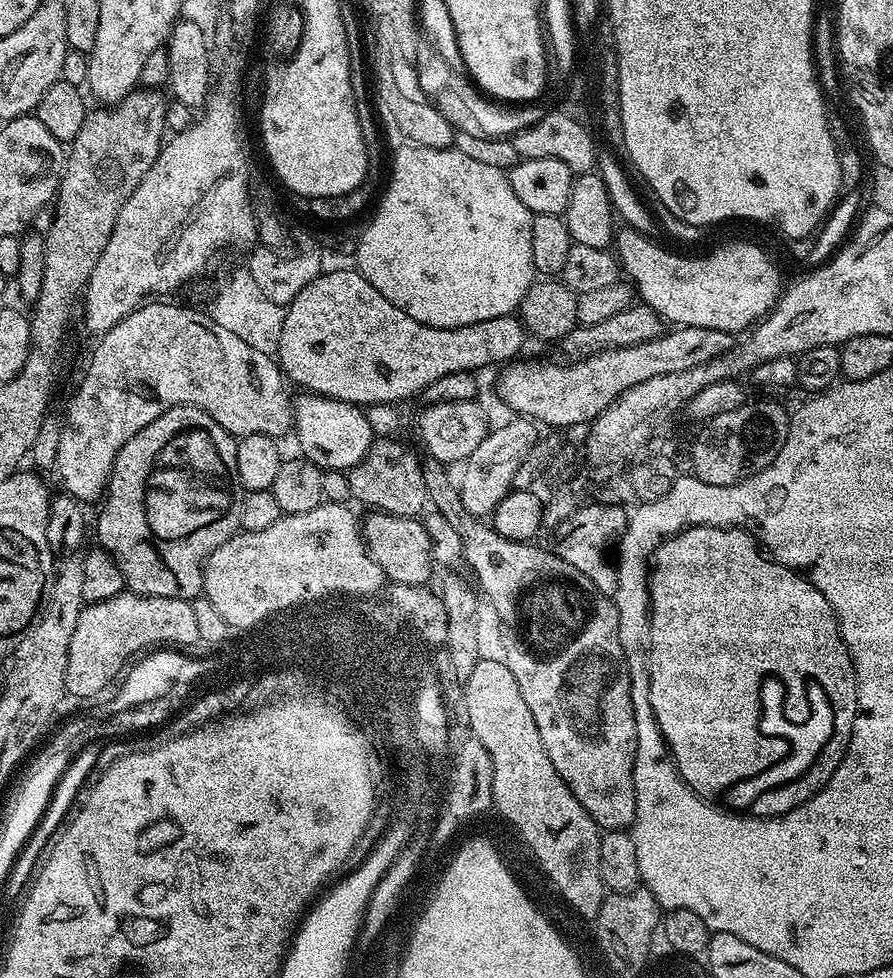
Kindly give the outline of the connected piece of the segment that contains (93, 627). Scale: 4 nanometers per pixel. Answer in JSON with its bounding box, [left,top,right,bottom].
[65,590,201,695]

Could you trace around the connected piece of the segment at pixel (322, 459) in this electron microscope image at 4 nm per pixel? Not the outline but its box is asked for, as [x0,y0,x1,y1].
[294,394,374,470]

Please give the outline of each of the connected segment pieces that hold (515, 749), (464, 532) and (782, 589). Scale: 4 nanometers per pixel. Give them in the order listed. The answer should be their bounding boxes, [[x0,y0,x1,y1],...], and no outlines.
[[466,661,606,915],[420,455,573,601],[646,524,856,798]]

